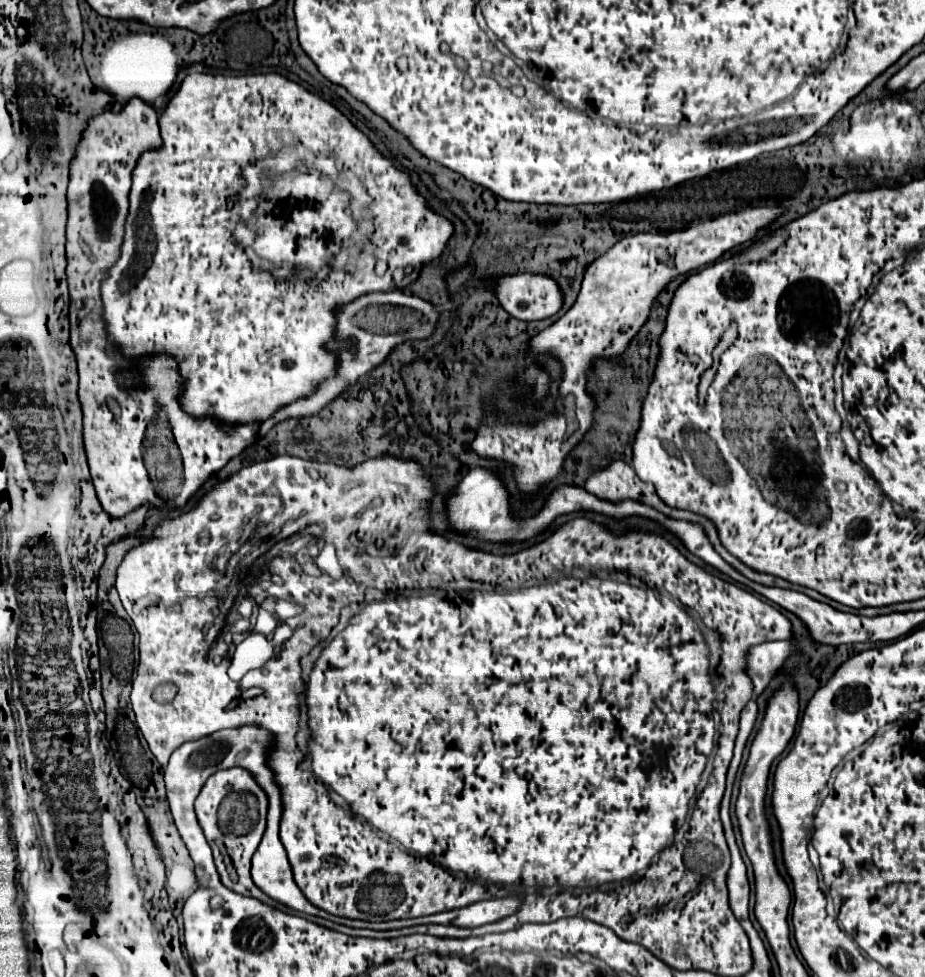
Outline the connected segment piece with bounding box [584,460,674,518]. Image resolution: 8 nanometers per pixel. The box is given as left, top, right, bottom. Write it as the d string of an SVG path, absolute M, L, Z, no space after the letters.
M622 460L612 462L608 468L594 472L584 488L590 494L596 494L598 498L604 498L608 502L622 502L622 498L632 498L674 518L674 510L660 502L660 496L656 494L652 484L646 484L636 478L636 472Z

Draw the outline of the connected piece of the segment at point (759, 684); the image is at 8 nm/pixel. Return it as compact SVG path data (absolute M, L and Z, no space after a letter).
M788 640L764 642L764 644L754 646L752 650L748 650L746 674L752 680L754 694L760 694L768 686L768 682L772 680L772 676L780 668L780 664L784 664L784 660L792 652L794 652L792 642L788 642Z

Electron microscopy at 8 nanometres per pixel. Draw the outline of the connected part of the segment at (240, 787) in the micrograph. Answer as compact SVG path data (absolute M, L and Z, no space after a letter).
M234 768L230 770L232 772L232 778L230 778L230 784L226 782L224 790L230 790L218 804L218 808L214 808L212 804L212 810L210 814L202 814L200 810L200 818L202 820L210 820L210 822L200 822L204 826L204 832L206 832L206 840L208 842L216 842L218 846L224 846L226 848L226 874L222 874L222 880L224 884L238 892L238 894L244 894L244 896L252 896L252 898L258 898L262 900L264 904L268 906L274 906L274 908L280 908L278 902L274 902L272 898L268 898L250 878L250 858L252 854L256 852L260 840L262 840L262 834L266 830L266 812L268 812L268 796L266 792L260 788L260 784L254 780L254 776L244 770L244 768Z

